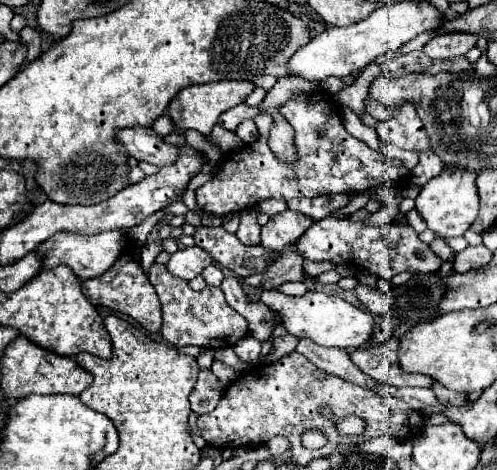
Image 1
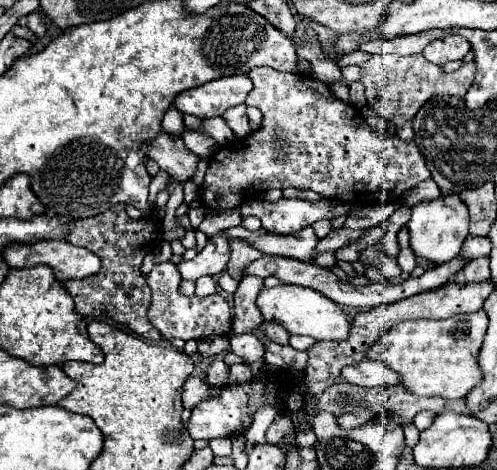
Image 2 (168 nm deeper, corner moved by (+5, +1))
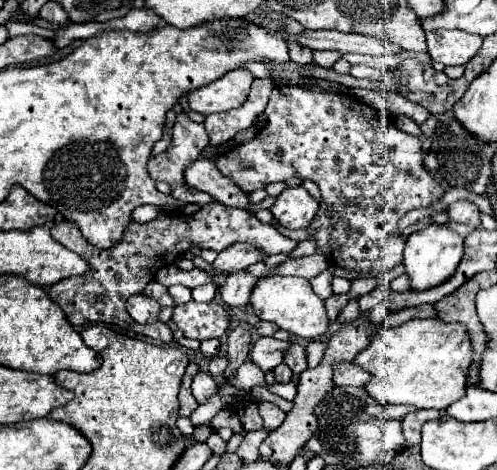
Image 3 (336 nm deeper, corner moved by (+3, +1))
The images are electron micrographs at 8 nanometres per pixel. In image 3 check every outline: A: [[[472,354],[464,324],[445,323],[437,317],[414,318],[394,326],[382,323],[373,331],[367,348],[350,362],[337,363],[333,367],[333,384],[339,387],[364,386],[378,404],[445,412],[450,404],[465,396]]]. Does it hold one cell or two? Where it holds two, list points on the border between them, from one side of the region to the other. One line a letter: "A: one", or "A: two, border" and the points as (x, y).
A: two, border (351, 360), (369, 376), (369, 380), (364, 386)

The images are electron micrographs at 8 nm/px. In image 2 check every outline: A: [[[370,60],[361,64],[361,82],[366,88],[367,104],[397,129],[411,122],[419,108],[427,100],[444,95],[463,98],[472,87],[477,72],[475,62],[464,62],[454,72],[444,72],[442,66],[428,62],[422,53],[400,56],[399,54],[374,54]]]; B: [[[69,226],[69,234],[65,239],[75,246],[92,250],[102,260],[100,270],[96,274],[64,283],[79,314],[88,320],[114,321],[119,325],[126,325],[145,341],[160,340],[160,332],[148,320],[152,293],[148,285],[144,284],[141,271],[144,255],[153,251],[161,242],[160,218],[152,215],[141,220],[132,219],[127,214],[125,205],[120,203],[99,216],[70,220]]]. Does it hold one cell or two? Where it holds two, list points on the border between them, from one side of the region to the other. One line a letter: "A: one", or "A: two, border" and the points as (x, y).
A: one
B: one

